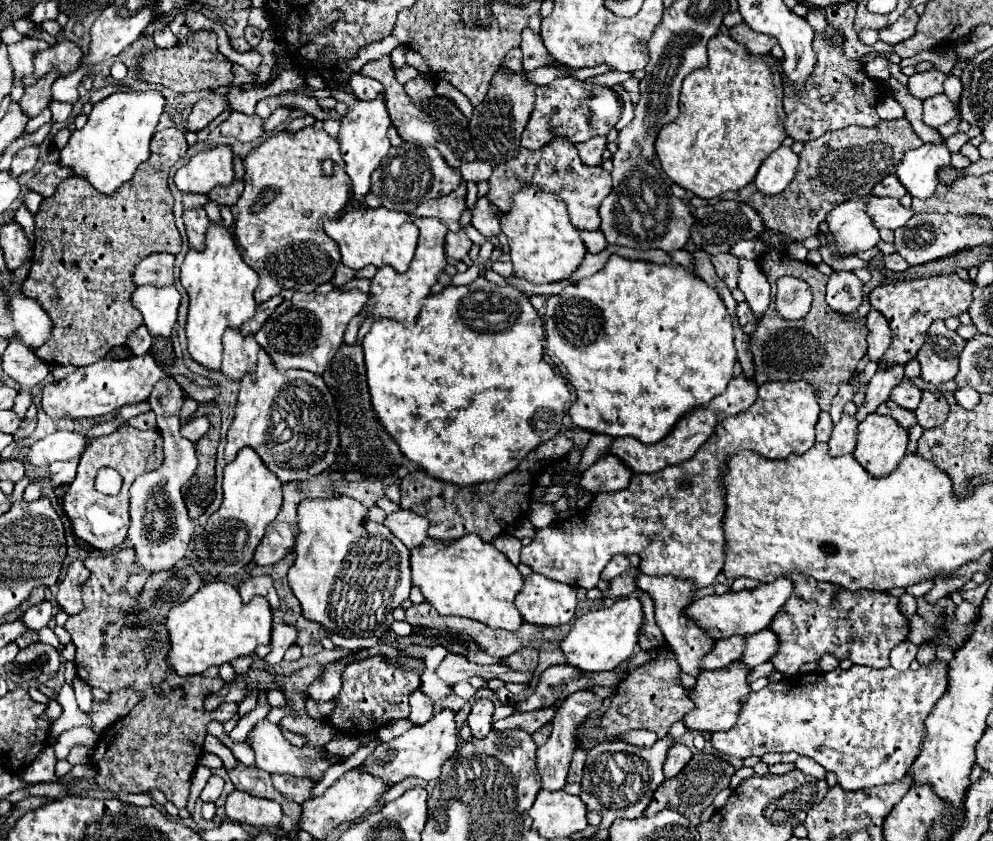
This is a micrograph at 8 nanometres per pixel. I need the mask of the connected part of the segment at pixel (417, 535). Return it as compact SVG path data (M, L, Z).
M399 509L391 515L387 515L387 519L383 523L391 529L391 533L397 539L401 539L405 543L407 549L421 547L421 543L427 539L429 521L417 513L409 513L405 509Z

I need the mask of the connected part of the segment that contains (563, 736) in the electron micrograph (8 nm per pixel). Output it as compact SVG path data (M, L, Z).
M577 691L573 695L569 695L565 699L565 703L557 709L551 725L553 725L553 731L547 739L547 743L543 747L537 749L537 771L541 775L541 785L543 789L547 791L559 791L565 787L567 783L567 769L569 769L569 763L571 763L571 755L573 755L573 743L577 741L579 733L577 733L577 725L581 721L585 721L585 717L595 711L597 707L601 705L601 699L597 699L591 691Z

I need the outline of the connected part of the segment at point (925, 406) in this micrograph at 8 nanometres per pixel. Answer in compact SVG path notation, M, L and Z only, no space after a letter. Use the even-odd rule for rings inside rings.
M923 391L921 403L915 409L917 415L917 423L923 429L931 429L931 427L939 427L941 423L945 423L949 413L949 405L945 401L945 397L939 391Z

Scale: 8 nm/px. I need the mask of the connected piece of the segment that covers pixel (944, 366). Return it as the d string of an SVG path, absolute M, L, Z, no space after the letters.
M933 321L925 333L925 343L917 353L921 363L921 377L933 385L953 379L959 371L959 355L965 339L957 331L949 331L943 321Z

